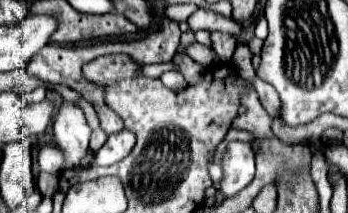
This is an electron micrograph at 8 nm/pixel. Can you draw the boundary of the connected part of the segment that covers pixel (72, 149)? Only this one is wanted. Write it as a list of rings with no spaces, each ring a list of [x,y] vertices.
[[[61,102],[53,124],[55,144],[65,158],[65,168],[77,168],[89,150],[91,128],[83,112],[71,102]]]

